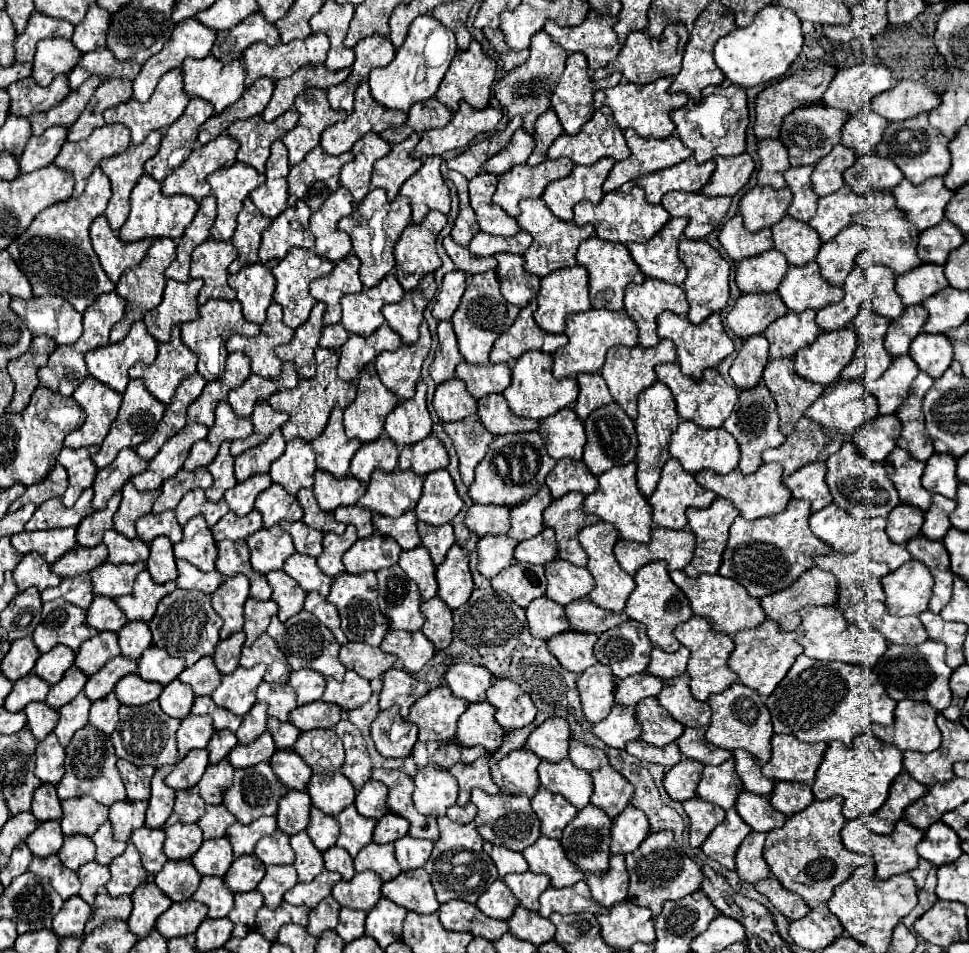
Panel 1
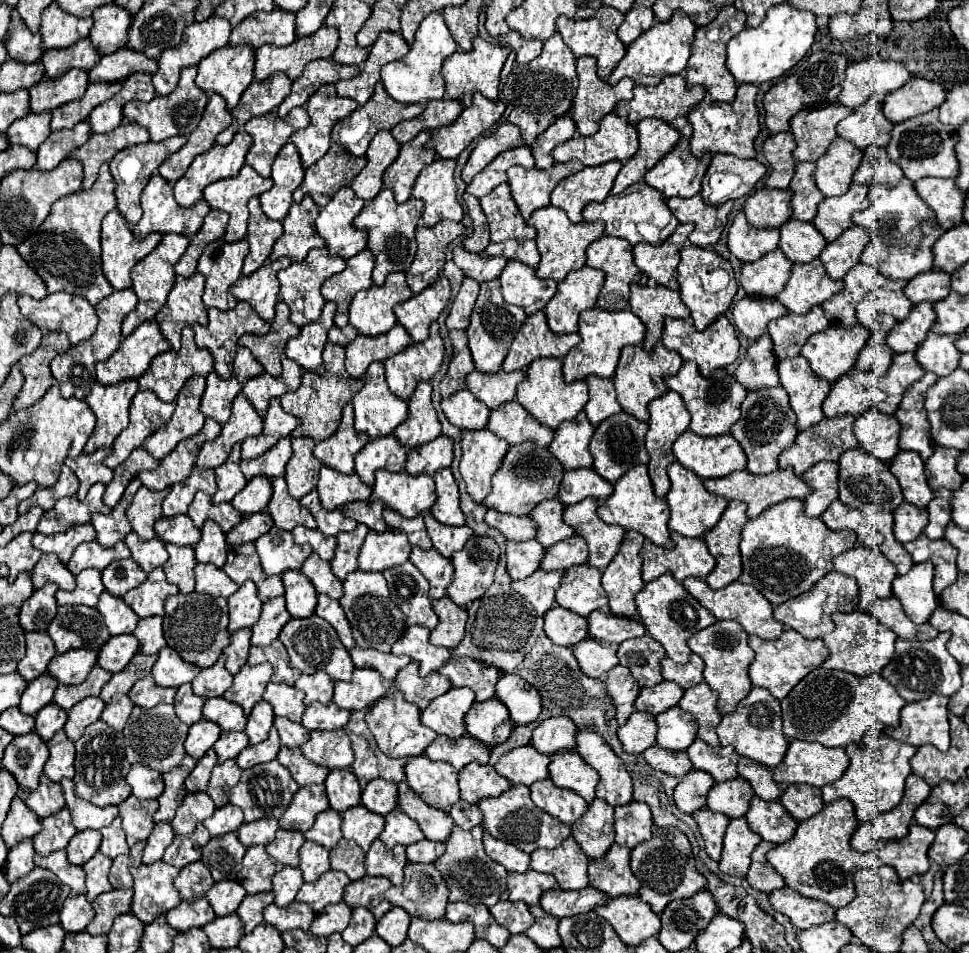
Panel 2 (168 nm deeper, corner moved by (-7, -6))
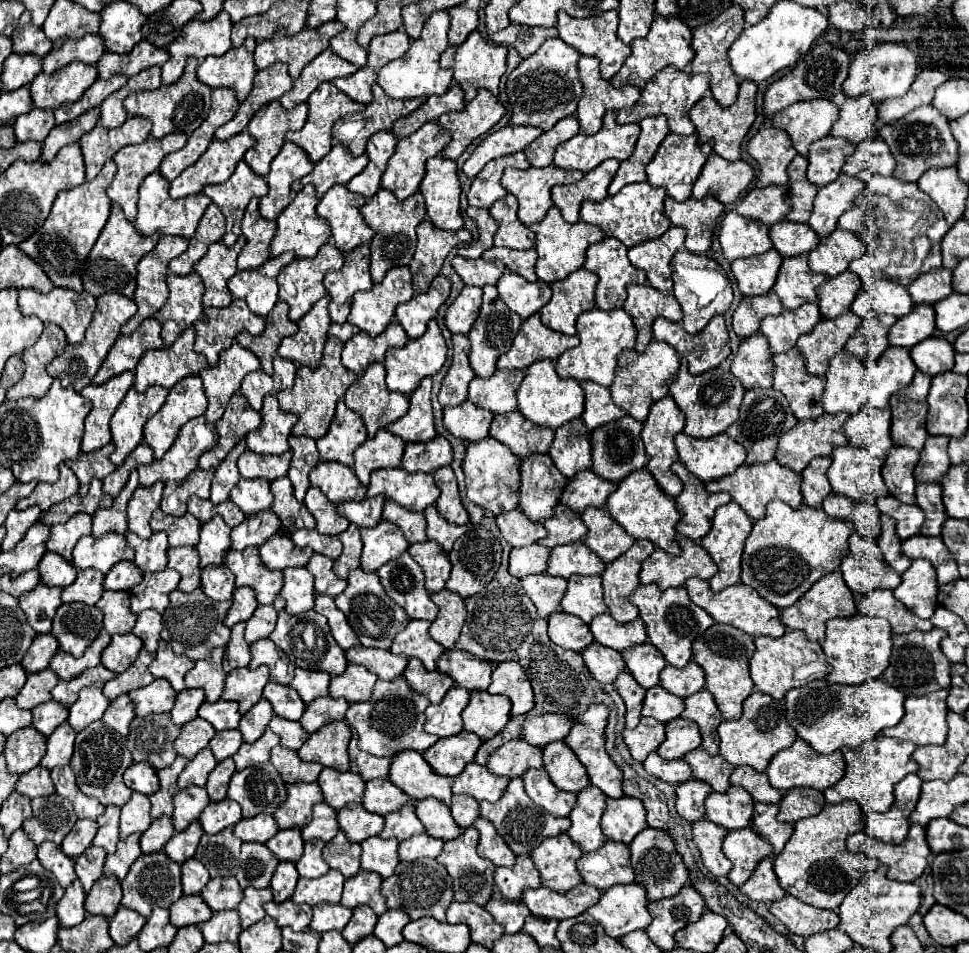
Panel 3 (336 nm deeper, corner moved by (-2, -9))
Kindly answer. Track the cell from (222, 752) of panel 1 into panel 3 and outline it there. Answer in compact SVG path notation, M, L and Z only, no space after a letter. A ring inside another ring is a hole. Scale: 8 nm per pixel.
M222 731L222 733L216 733L216 737L210 741L210 749L216 757L216 761L224 761L226 757L232 757L242 745L242 735L240 731Z

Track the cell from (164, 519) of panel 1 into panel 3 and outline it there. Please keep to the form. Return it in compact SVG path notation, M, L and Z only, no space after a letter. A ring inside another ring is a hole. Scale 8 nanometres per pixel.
M156 509L152 515L152 531L166 531L170 547L196 545L200 533L200 521L186 513L182 517L170 517L162 509Z

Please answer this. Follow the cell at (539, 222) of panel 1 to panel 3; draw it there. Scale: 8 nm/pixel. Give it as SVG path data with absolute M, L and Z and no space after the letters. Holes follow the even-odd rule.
M552 207L546 215L544 221L530 225L530 229L536 233L536 253L538 253L538 261L536 261L536 275L540 281L546 283L554 283L554 281L562 281L566 279L572 271L580 269L584 265L584 257L586 257L586 249L594 243L600 243L606 235L602 229L588 225L584 221L578 221L574 225L566 223L560 215L558 207Z

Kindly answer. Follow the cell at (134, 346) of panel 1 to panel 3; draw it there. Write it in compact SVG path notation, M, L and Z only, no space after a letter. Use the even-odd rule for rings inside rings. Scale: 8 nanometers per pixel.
M150 317L134 333L120 335L116 339L116 343L112 345L112 349L108 351L102 367L94 375L92 385L102 385L108 379L116 377L118 373L134 371L134 367L136 367L136 363L144 351L162 347L160 329L162 329L160 323L154 317Z

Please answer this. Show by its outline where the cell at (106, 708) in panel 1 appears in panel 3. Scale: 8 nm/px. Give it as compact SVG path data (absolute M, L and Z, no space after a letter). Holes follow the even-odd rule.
M120 695L112 701L112 705L108 707L108 711L104 713L102 721L108 727L114 727L118 733L128 735L130 733L130 721L134 719L134 703L128 695Z

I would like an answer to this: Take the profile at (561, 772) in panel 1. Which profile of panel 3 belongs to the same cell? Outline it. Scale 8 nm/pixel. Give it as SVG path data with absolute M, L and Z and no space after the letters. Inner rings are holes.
M564 741L548 743L542 751L544 751L544 769L548 771L550 781L558 789L578 793L590 785L586 769L582 767L582 763L574 755L574 751L570 751L570 747L566 747Z

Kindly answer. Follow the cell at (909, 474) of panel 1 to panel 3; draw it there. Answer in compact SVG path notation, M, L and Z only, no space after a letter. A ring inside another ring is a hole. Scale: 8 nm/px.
M892 447L890 455L886 455L884 467L882 467L882 479L898 501L902 503L916 503L916 481L912 477L912 471L920 459L920 453L906 447Z

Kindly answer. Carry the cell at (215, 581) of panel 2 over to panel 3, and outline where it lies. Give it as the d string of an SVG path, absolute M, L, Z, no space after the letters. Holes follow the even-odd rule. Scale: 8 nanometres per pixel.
M214 565L202 569L202 589L214 601L232 599L234 593L234 573L226 565Z

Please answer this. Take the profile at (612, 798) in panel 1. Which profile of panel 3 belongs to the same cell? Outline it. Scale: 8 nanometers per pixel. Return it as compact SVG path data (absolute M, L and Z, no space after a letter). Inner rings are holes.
M590 705L582 715L578 715L578 719L572 725L572 731L568 733L568 737L564 739L572 751L578 755L578 759L582 761L582 765L588 771L590 783L596 785L606 797L622 797L622 771L618 769L618 765L610 759L610 755L604 749L604 729L608 725L608 715L610 715L610 707L606 705Z

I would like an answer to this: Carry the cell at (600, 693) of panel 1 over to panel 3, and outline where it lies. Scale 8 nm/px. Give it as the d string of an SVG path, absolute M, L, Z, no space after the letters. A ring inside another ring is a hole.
M628 671L620 673L618 681L614 685L626 703L626 727L632 729L640 721L640 711L642 711L642 701L644 701L646 689L642 689Z

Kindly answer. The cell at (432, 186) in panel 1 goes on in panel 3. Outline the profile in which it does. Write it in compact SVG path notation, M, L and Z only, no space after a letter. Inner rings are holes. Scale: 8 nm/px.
M442 155L428 159L420 193L426 199L428 217L438 229L458 231L464 227L464 219L460 215L462 185L454 161Z

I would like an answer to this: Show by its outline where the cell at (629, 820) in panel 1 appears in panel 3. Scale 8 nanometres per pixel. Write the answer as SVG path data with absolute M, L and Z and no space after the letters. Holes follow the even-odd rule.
M634 797L606 799L606 809L602 815L602 831L612 841L630 843L636 833L646 829L646 809Z

